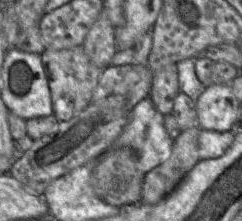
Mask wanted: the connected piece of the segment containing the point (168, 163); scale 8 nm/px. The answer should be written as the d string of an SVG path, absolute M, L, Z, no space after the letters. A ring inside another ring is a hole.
M198 125L181 131L173 140L171 154L166 161L144 175L140 203L155 205L168 196L182 181L185 175L199 162L198 137L201 132Z

